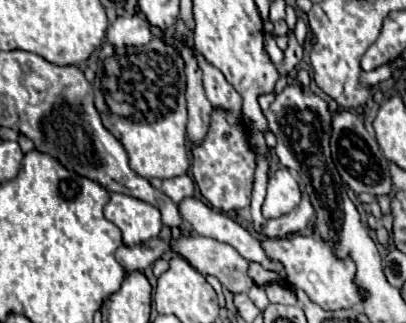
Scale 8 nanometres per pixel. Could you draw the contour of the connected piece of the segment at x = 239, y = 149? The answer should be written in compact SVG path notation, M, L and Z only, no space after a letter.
M213 110L211 128L205 140L201 142L201 146L193 148L191 172L201 194L209 200L213 208L229 212L249 206L253 190L253 174L255 174L255 154L247 142L245 132L241 132L237 126L231 126L225 120L225 112Z

